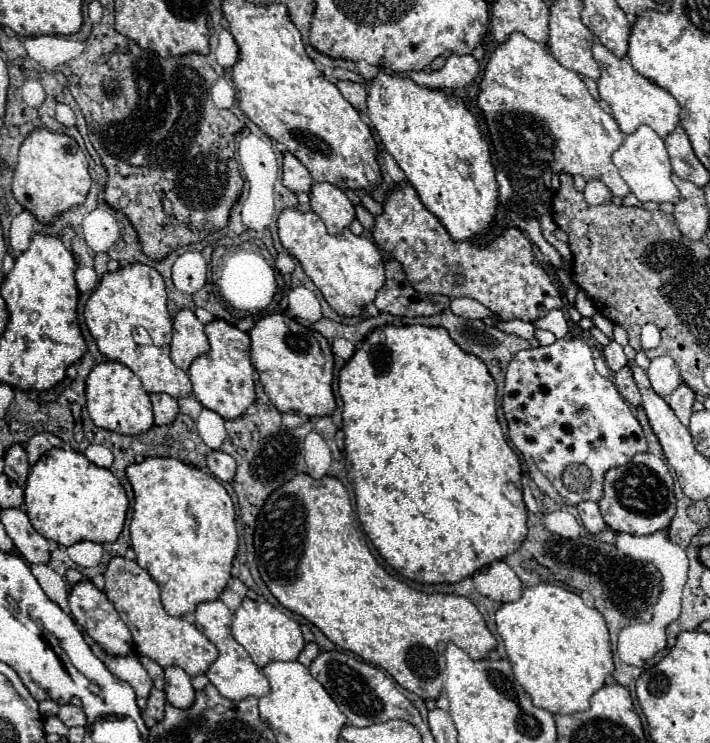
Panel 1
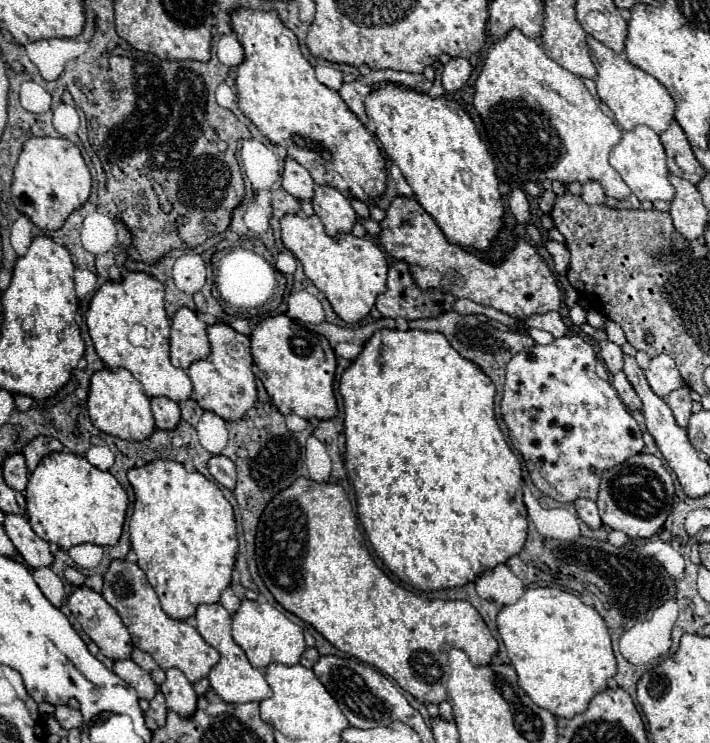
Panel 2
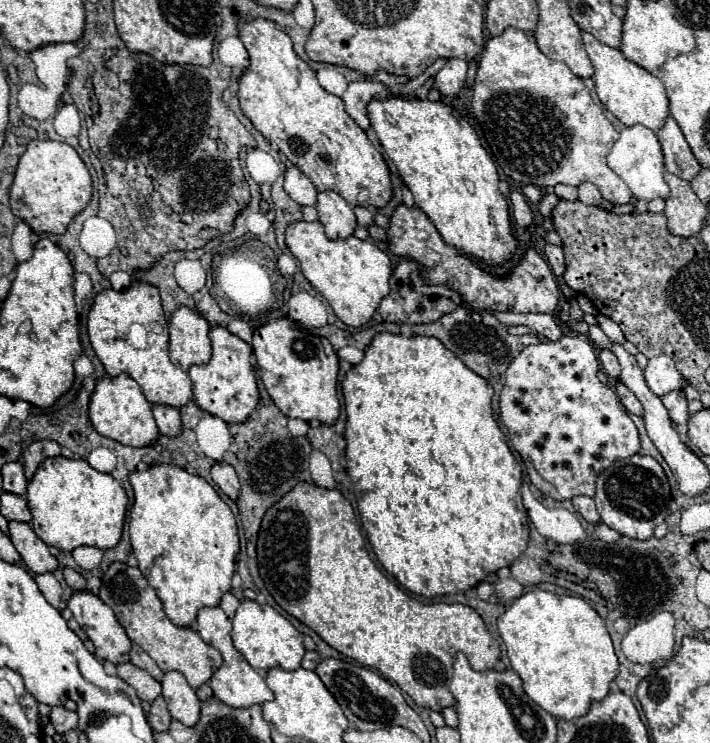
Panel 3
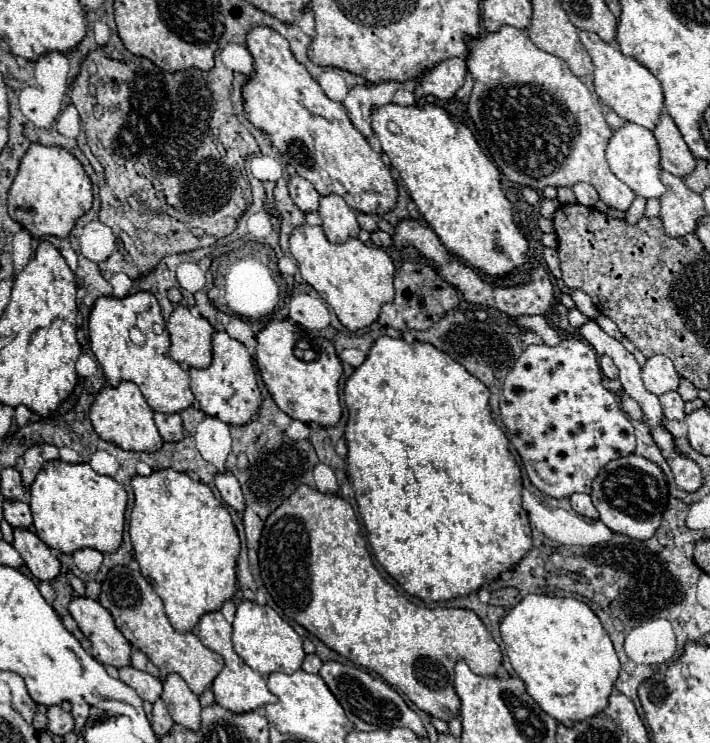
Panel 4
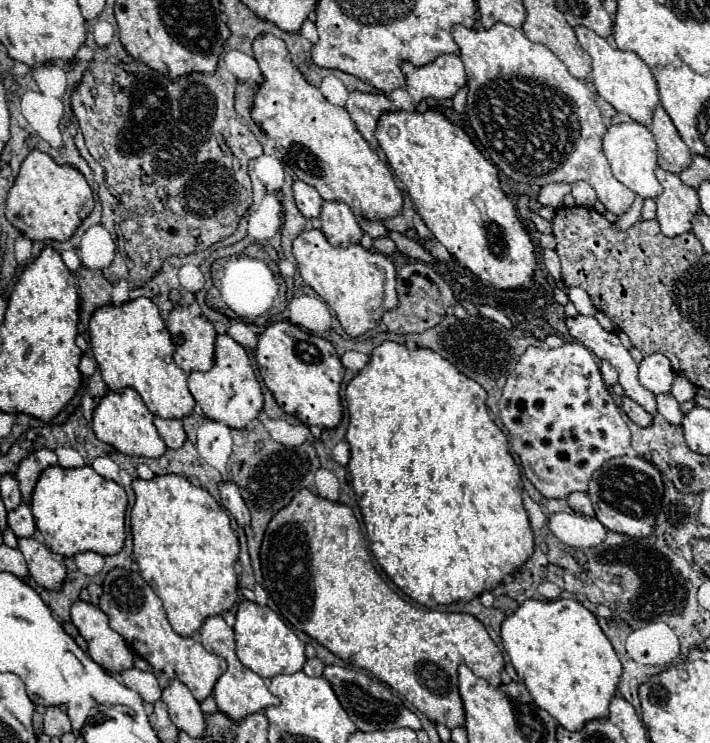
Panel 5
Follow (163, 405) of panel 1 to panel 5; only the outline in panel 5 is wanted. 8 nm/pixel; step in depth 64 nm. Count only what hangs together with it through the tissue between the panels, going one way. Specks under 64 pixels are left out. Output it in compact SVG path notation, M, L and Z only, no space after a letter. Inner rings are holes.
M154 418L154 424L158 428L158 434L164 438L166 446L172 450L182 448L182 444L186 442L186 434L182 428L180 420L164 420L164 418Z

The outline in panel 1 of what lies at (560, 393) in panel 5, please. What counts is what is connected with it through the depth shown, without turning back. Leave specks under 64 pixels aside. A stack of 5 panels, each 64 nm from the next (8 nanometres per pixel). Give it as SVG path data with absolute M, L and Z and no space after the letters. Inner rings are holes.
M560 338L550 346L520 350L506 370L502 408L506 408L508 436L522 452L532 480L558 504L576 506L582 500L598 502L602 498L604 474L646 450L646 438L630 406L618 394L614 384L596 372L592 348L578 338Z

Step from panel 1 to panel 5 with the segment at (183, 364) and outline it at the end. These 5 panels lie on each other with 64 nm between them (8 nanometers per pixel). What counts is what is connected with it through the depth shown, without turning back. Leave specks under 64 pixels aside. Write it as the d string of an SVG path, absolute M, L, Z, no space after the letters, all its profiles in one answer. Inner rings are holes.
M174 306L166 328L174 344L174 362L184 372L208 372L214 366L216 330L204 316L192 316L186 306Z

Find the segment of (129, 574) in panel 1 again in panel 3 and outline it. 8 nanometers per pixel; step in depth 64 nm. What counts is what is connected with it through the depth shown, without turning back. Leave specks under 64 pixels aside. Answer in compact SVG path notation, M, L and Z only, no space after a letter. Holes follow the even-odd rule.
M114 562L108 572L102 578L102 588L100 588L100 600L108 604L122 628L126 630L128 638L132 644L138 644L156 664L162 672L176 670L184 674L188 684L196 690L202 684L206 684L212 674L222 666L222 656L216 648L208 646L198 632L192 628L180 628L174 626L168 616L162 610L162 602L156 596L154 588L148 584L148 580L142 576L138 568L130 568L124 562Z

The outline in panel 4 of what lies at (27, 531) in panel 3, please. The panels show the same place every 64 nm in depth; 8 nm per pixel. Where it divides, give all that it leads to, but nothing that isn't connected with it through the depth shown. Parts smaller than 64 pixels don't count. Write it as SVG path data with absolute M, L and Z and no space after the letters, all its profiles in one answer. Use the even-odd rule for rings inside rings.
M14 530L14 548L22 554L28 570L38 580L54 580L60 574L60 562L50 548L30 530Z

